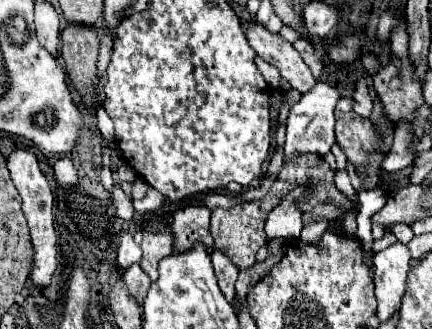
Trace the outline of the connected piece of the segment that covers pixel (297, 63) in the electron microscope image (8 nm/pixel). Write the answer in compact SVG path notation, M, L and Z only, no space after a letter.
M255 19L247 21L245 33L249 45L257 51L257 55L263 57L267 63L275 65L281 71L281 77L287 79L293 89L305 93L315 85L315 77L301 61L301 55L279 33L269 33L269 29L257 25Z

